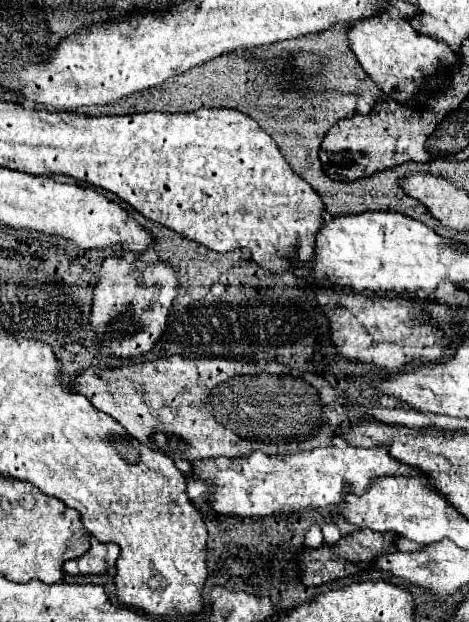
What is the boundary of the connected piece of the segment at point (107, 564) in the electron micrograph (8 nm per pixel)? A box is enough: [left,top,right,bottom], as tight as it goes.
[73,537,119,575]

